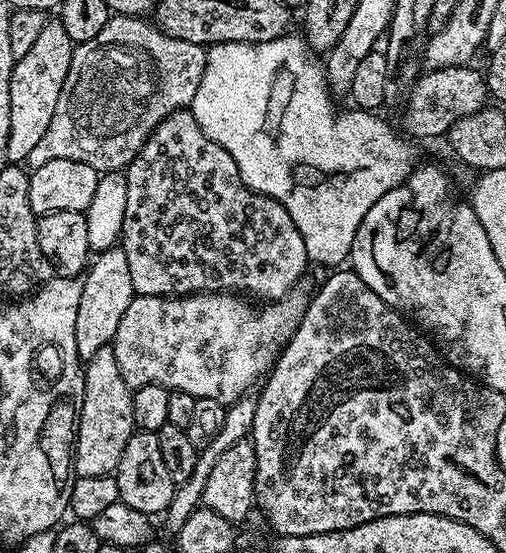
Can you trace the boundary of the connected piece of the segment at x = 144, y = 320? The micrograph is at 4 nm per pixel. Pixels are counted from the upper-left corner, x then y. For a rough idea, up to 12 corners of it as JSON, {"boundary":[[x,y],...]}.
{"boundary":[[296,287],[141,297],[110,347],[133,391],[226,407],[305,315]]}

